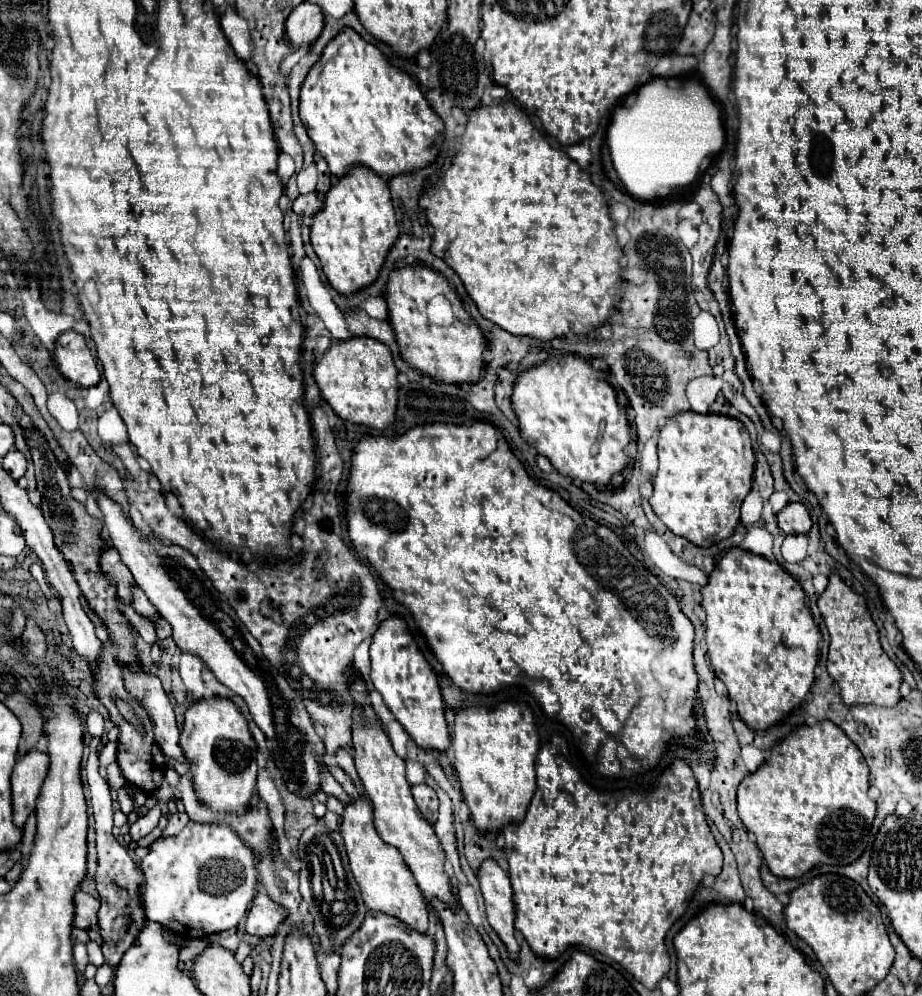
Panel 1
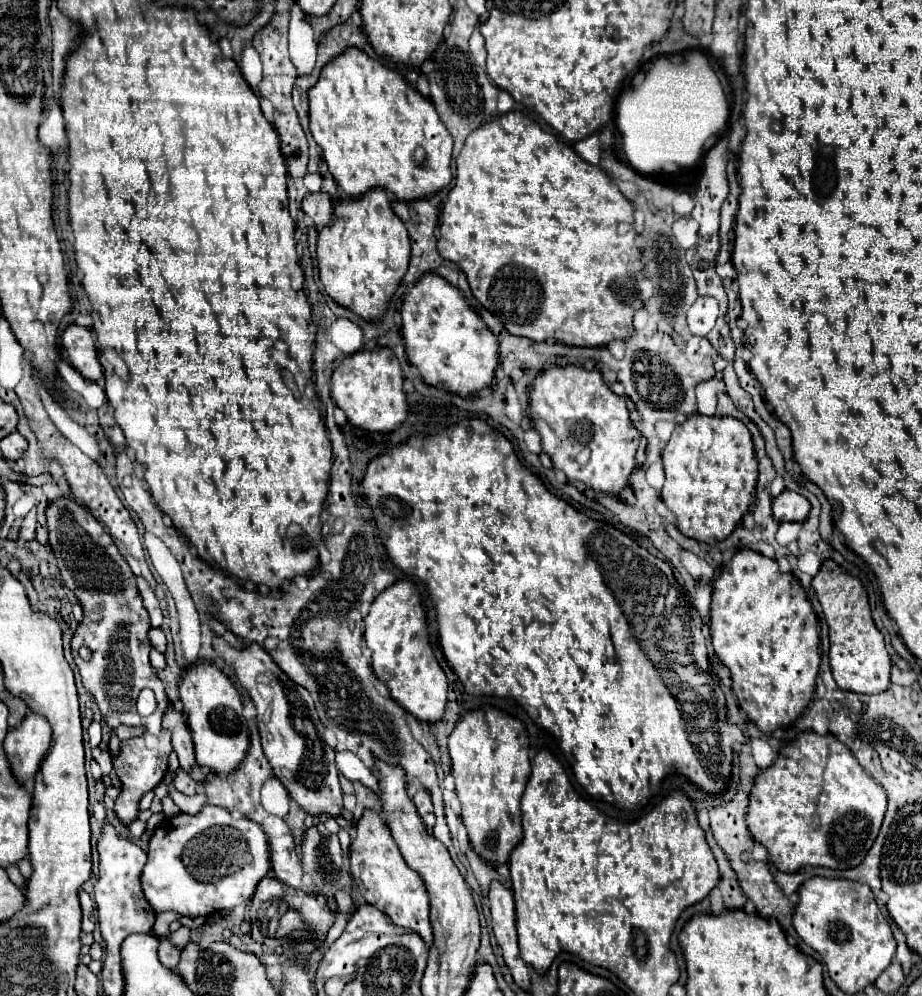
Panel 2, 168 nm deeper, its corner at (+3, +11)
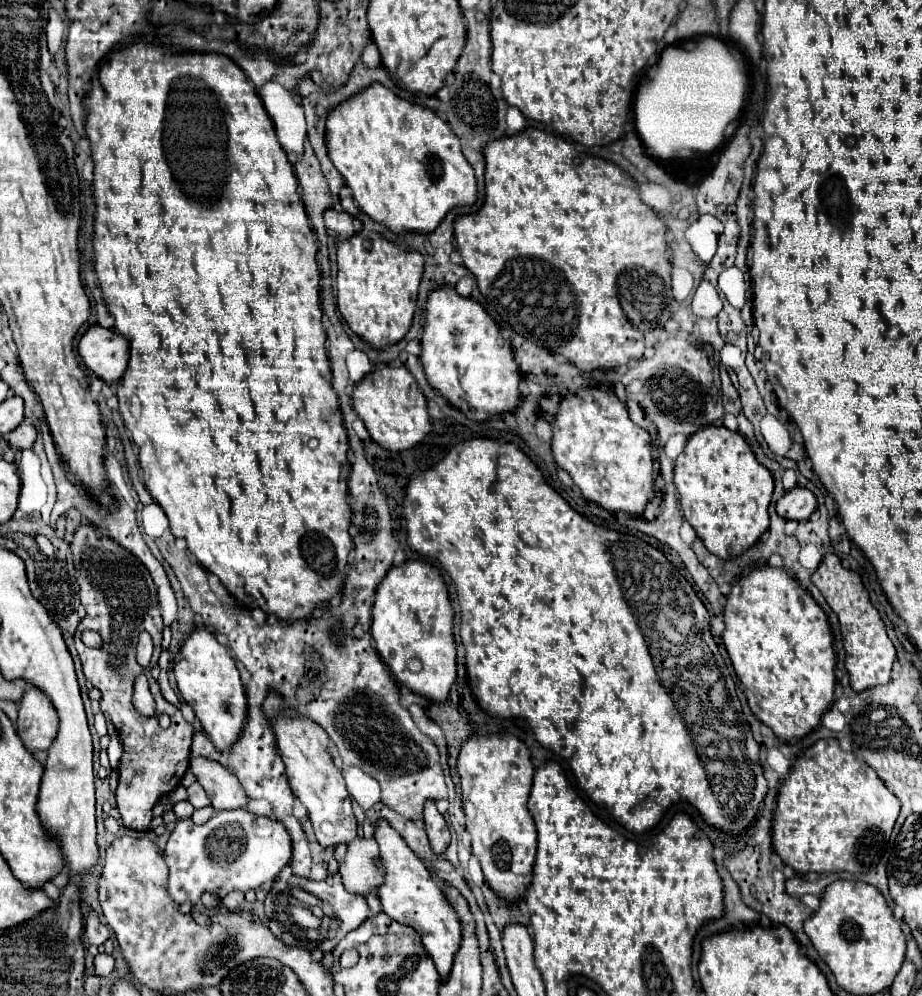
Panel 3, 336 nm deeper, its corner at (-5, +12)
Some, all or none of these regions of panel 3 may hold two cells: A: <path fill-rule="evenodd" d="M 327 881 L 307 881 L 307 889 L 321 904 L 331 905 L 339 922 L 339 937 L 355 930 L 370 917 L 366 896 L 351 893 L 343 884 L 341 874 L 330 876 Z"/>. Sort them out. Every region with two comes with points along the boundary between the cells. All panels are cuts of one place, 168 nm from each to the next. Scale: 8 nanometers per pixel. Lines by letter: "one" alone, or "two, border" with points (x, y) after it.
A: one

